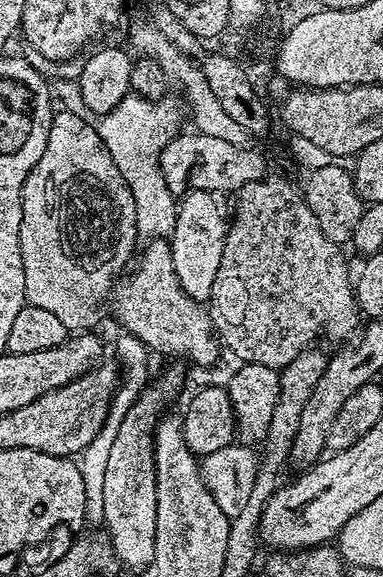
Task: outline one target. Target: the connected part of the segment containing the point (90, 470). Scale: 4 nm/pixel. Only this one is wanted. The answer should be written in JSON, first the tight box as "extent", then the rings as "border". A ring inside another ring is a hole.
{"extent":[78,333,150,524],"border":[[[119,333],[116,340],[116,356],[119,364],[119,384],[110,403],[108,418],[105,419],[104,426],[100,428],[99,434],[93,438],[85,450],[79,455],[78,465],[81,470],[81,478],[84,483],[85,518],[84,522],[89,524],[105,523],[104,518],[104,481],[105,468],[108,466],[109,451],[112,450],[113,440],[116,439],[117,431],[124,420],[124,415],[135,404],[143,389],[149,384],[150,374],[148,374],[149,349],[146,344],[140,342],[138,338],[130,333]]]}

